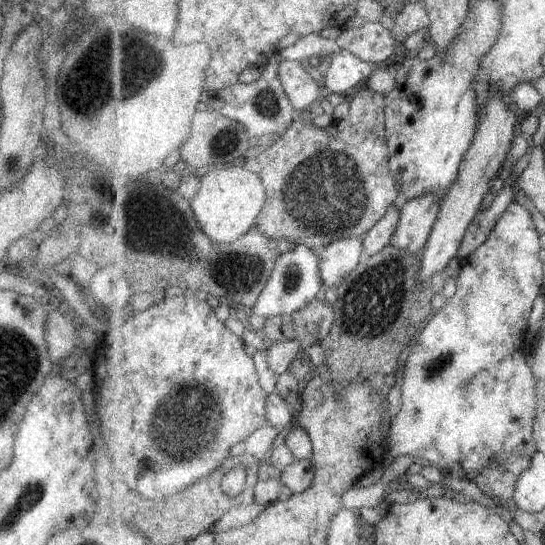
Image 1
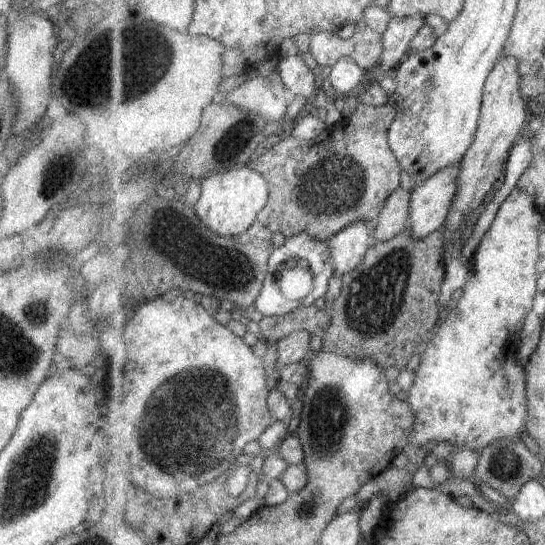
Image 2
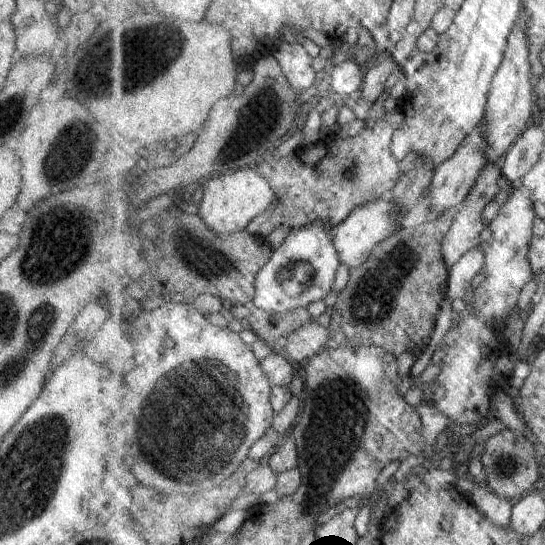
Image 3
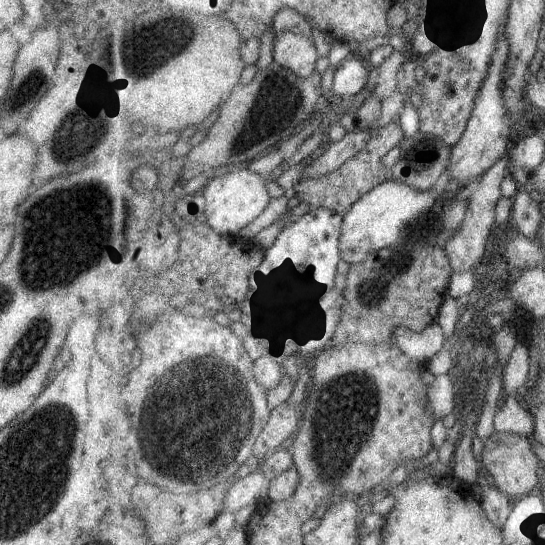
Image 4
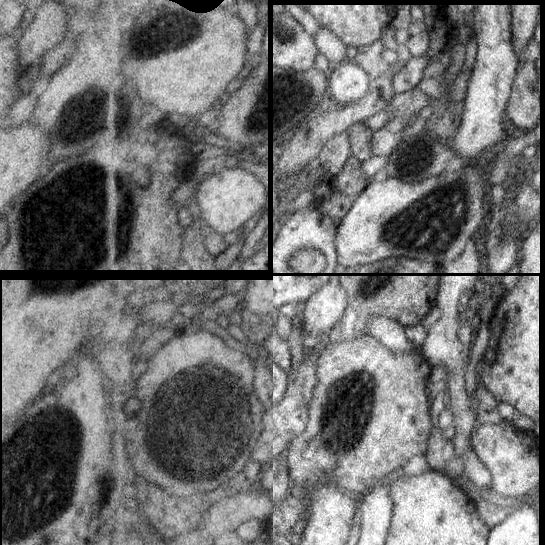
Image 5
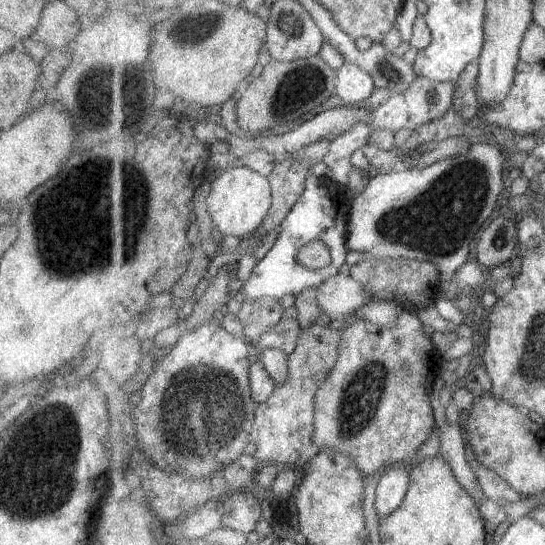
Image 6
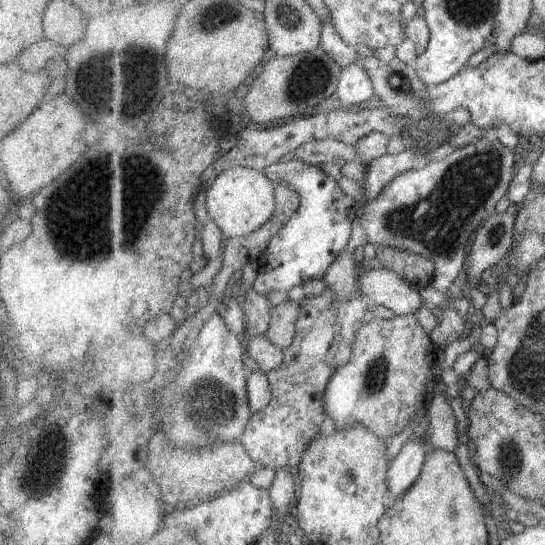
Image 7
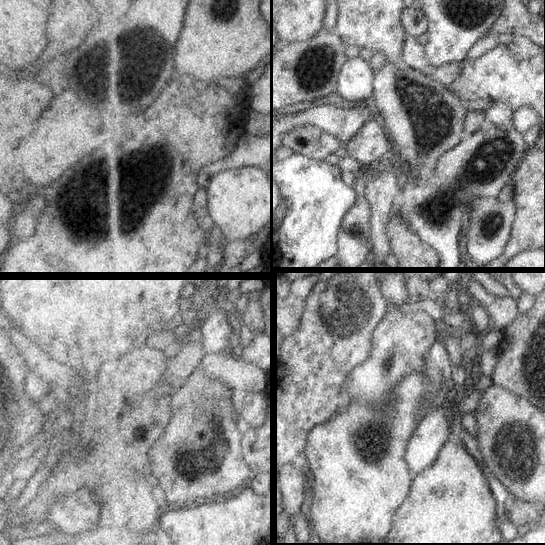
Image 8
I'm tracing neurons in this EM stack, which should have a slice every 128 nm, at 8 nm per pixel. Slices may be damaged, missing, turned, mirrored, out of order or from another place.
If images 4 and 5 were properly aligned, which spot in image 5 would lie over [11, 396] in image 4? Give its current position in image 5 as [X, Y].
[13, 403]

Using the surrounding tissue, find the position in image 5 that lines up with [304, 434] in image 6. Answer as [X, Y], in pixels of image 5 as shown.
[298, 437]

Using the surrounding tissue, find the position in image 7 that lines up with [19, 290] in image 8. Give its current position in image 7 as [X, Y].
[22, 283]

